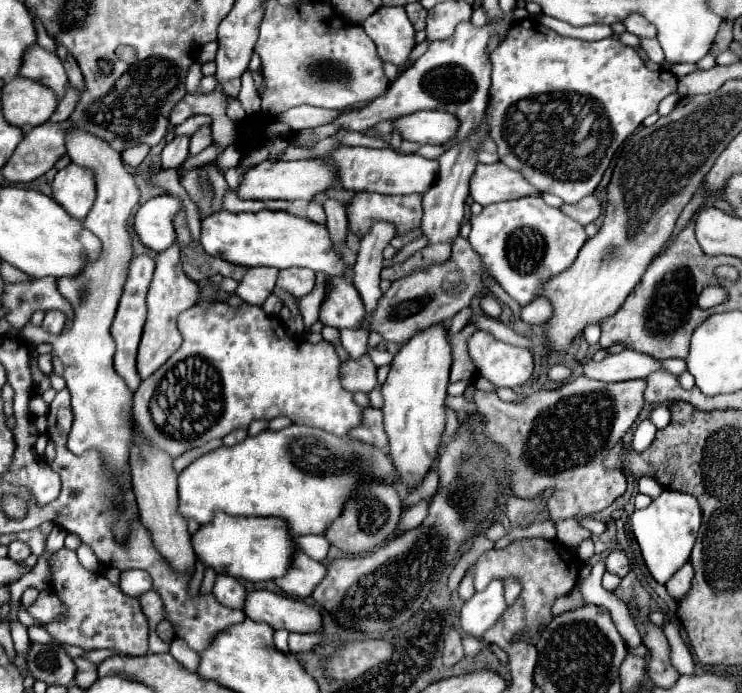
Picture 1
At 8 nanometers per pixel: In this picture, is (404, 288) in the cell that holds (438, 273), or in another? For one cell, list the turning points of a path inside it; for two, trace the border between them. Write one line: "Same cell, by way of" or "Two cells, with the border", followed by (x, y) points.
Same cell, by way of (422, 281)

